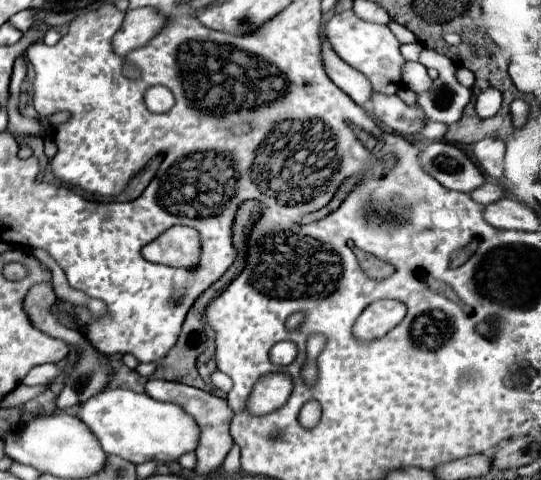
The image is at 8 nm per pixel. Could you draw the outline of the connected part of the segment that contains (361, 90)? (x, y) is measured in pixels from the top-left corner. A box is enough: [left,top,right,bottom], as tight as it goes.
[322,33,374,107]

